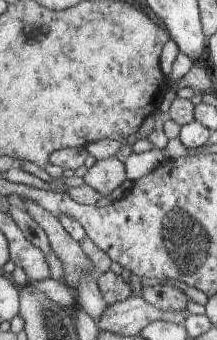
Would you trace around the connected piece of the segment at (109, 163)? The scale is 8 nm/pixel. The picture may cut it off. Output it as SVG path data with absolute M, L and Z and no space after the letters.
M115 157L96 161L84 176L84 180L106 196L116 192L126 182L127 167L125 162Z

